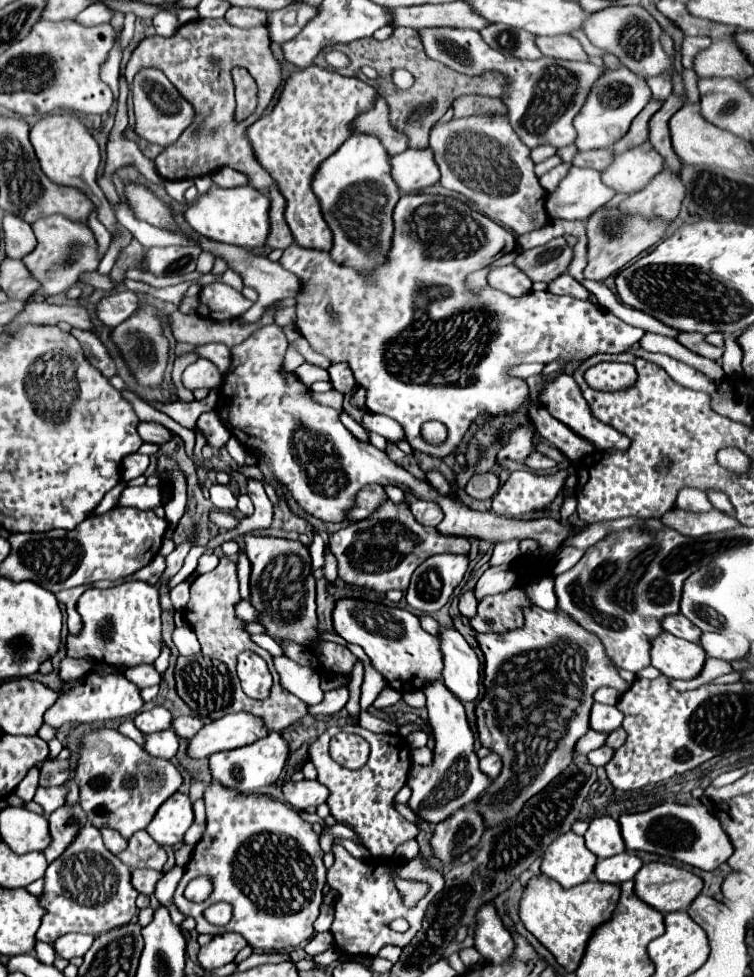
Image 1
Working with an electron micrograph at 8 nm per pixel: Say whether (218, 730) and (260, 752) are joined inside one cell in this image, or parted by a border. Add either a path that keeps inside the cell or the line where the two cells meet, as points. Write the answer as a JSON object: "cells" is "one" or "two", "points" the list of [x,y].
{"cells":"two","points":[[209,758],[213,753],[218,753],[219,751],[228,751],[255,744],[257,741],[268,737],[270,732]]}

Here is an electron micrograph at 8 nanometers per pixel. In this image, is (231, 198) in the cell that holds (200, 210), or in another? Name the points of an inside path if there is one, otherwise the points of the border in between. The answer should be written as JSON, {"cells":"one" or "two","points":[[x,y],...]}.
{"cells":"one","points":[[218,207]]}

